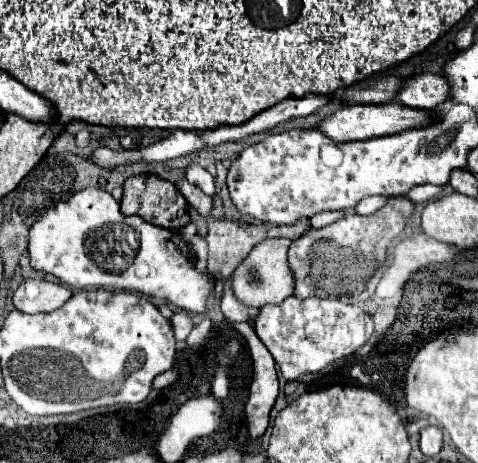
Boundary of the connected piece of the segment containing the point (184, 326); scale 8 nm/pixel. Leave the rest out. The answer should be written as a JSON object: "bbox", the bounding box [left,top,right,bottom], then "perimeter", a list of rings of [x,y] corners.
{"bbox":[171,310,193,340],"perimeter":[[[177,310],[173,316],[171,316],[171,326],[173,326],[173,332],[175,332],[175,338],[177,340],[185,340],[189,336],[189,332],[193,330],[193,320],[187,312],[183,310]]]}

